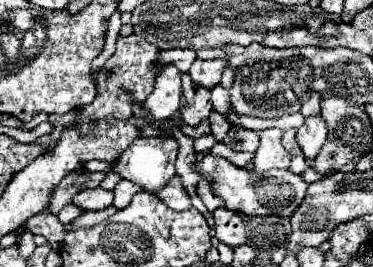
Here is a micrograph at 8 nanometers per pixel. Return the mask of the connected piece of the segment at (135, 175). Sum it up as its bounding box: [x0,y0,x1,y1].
[85,137,177,193]

